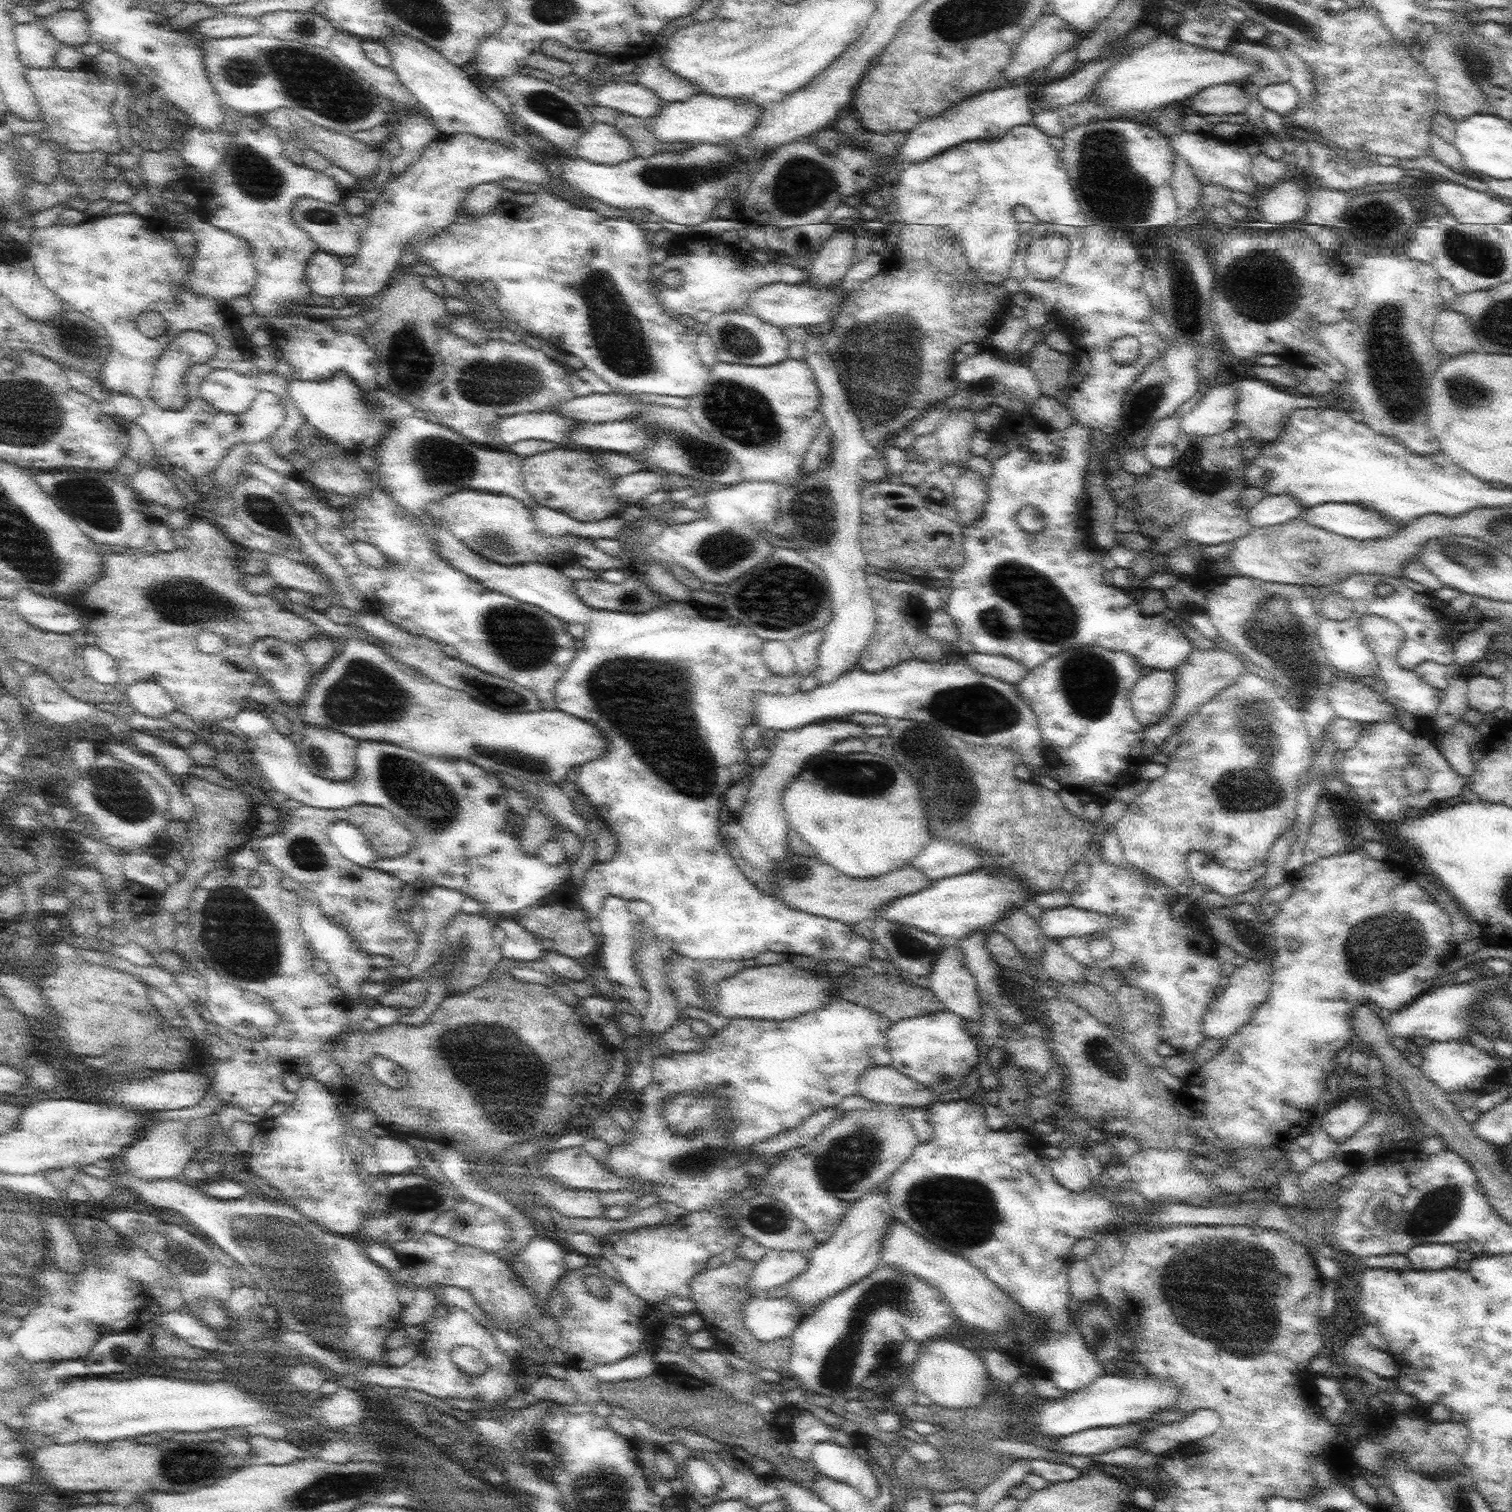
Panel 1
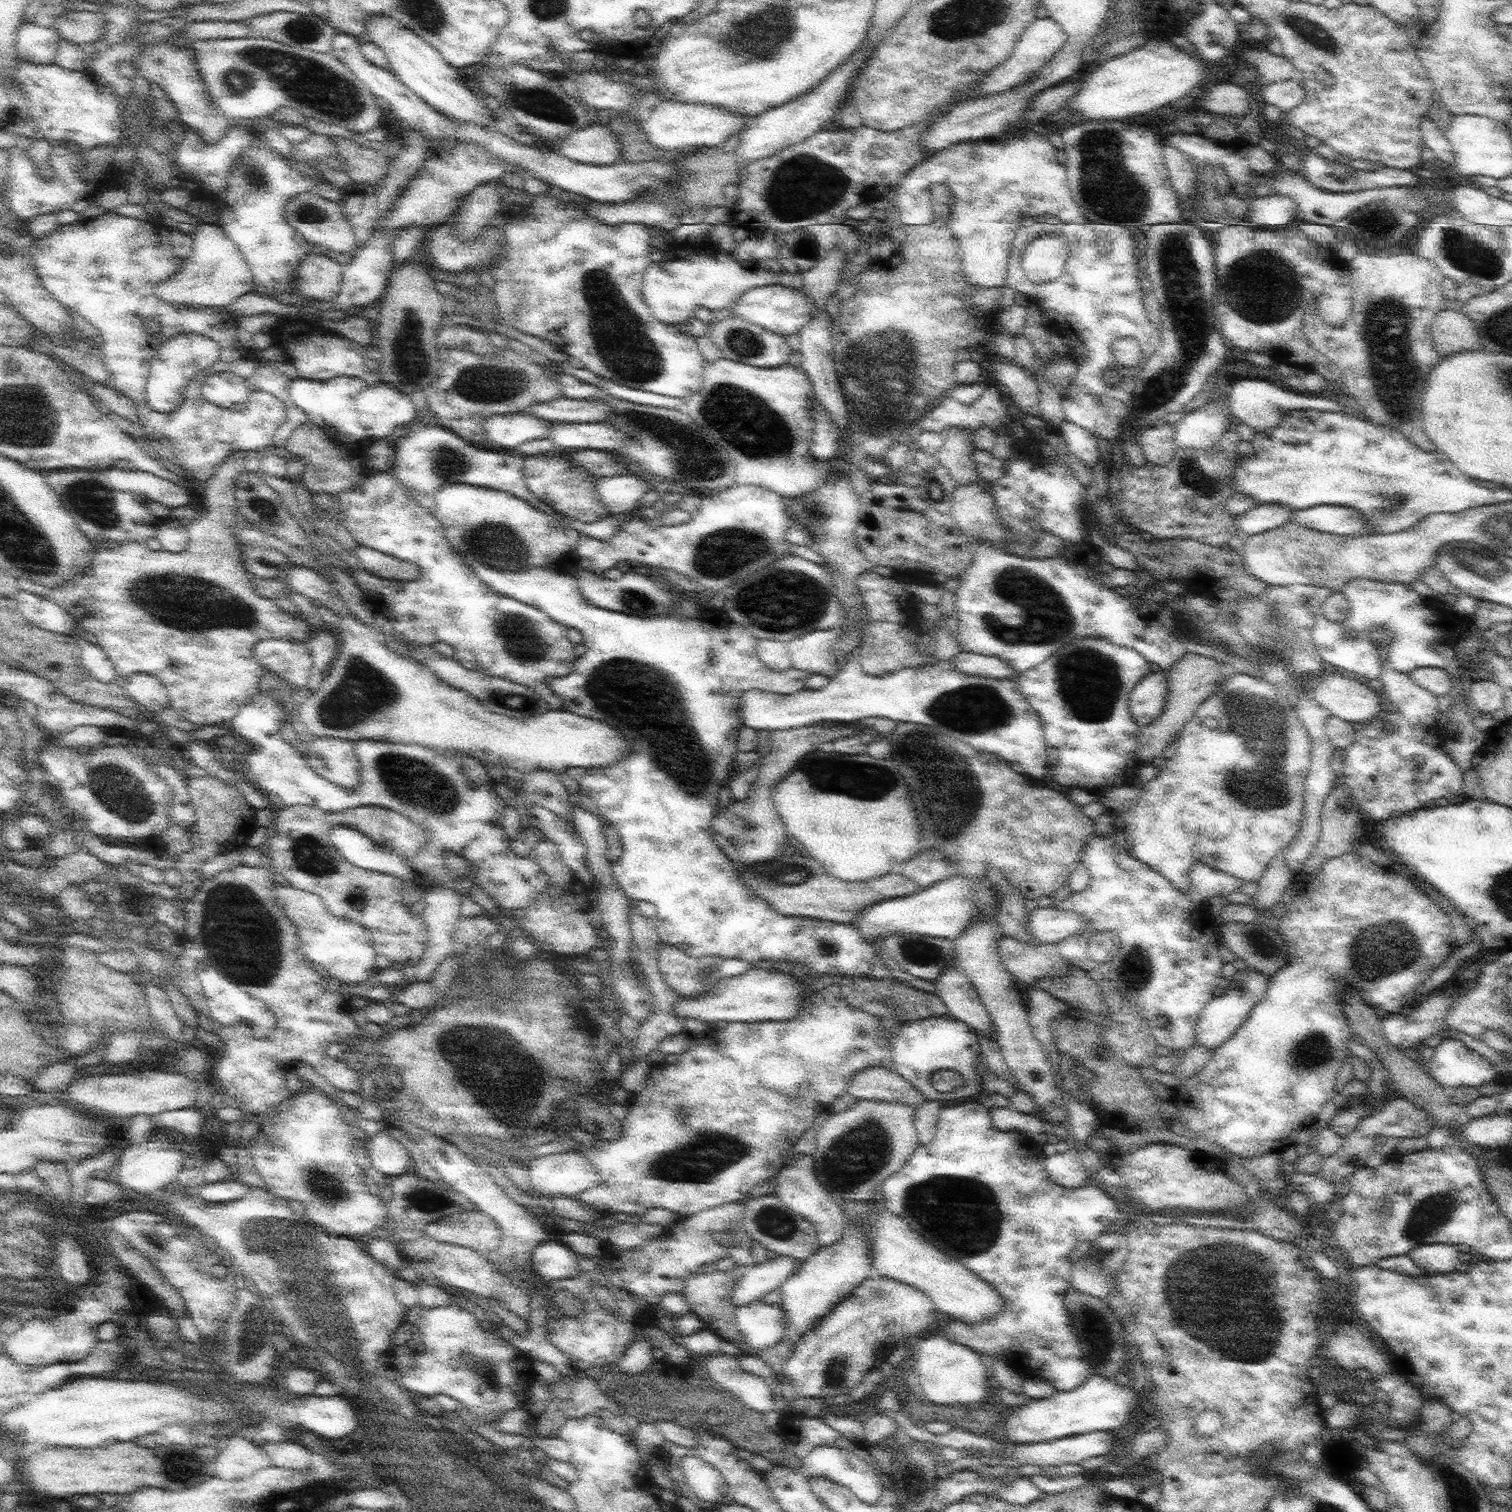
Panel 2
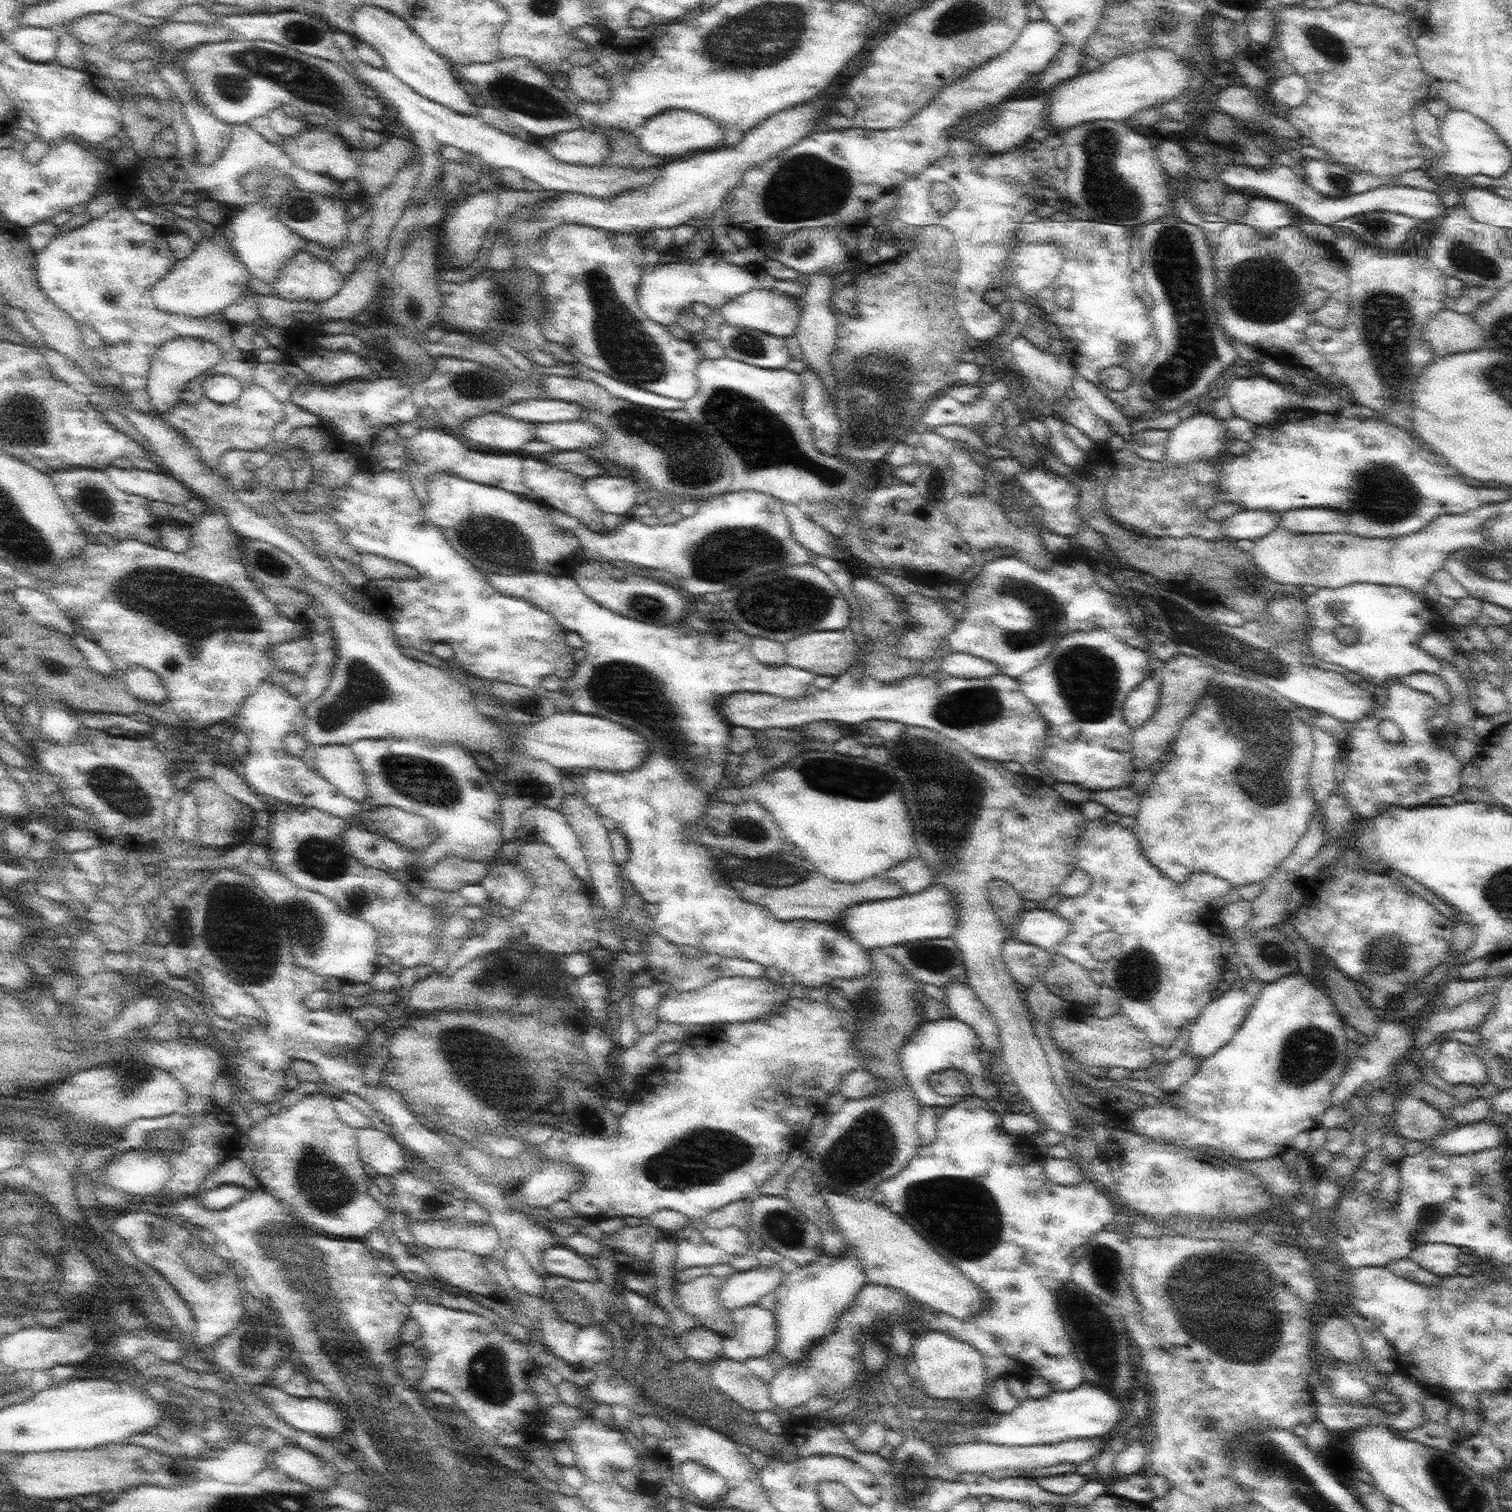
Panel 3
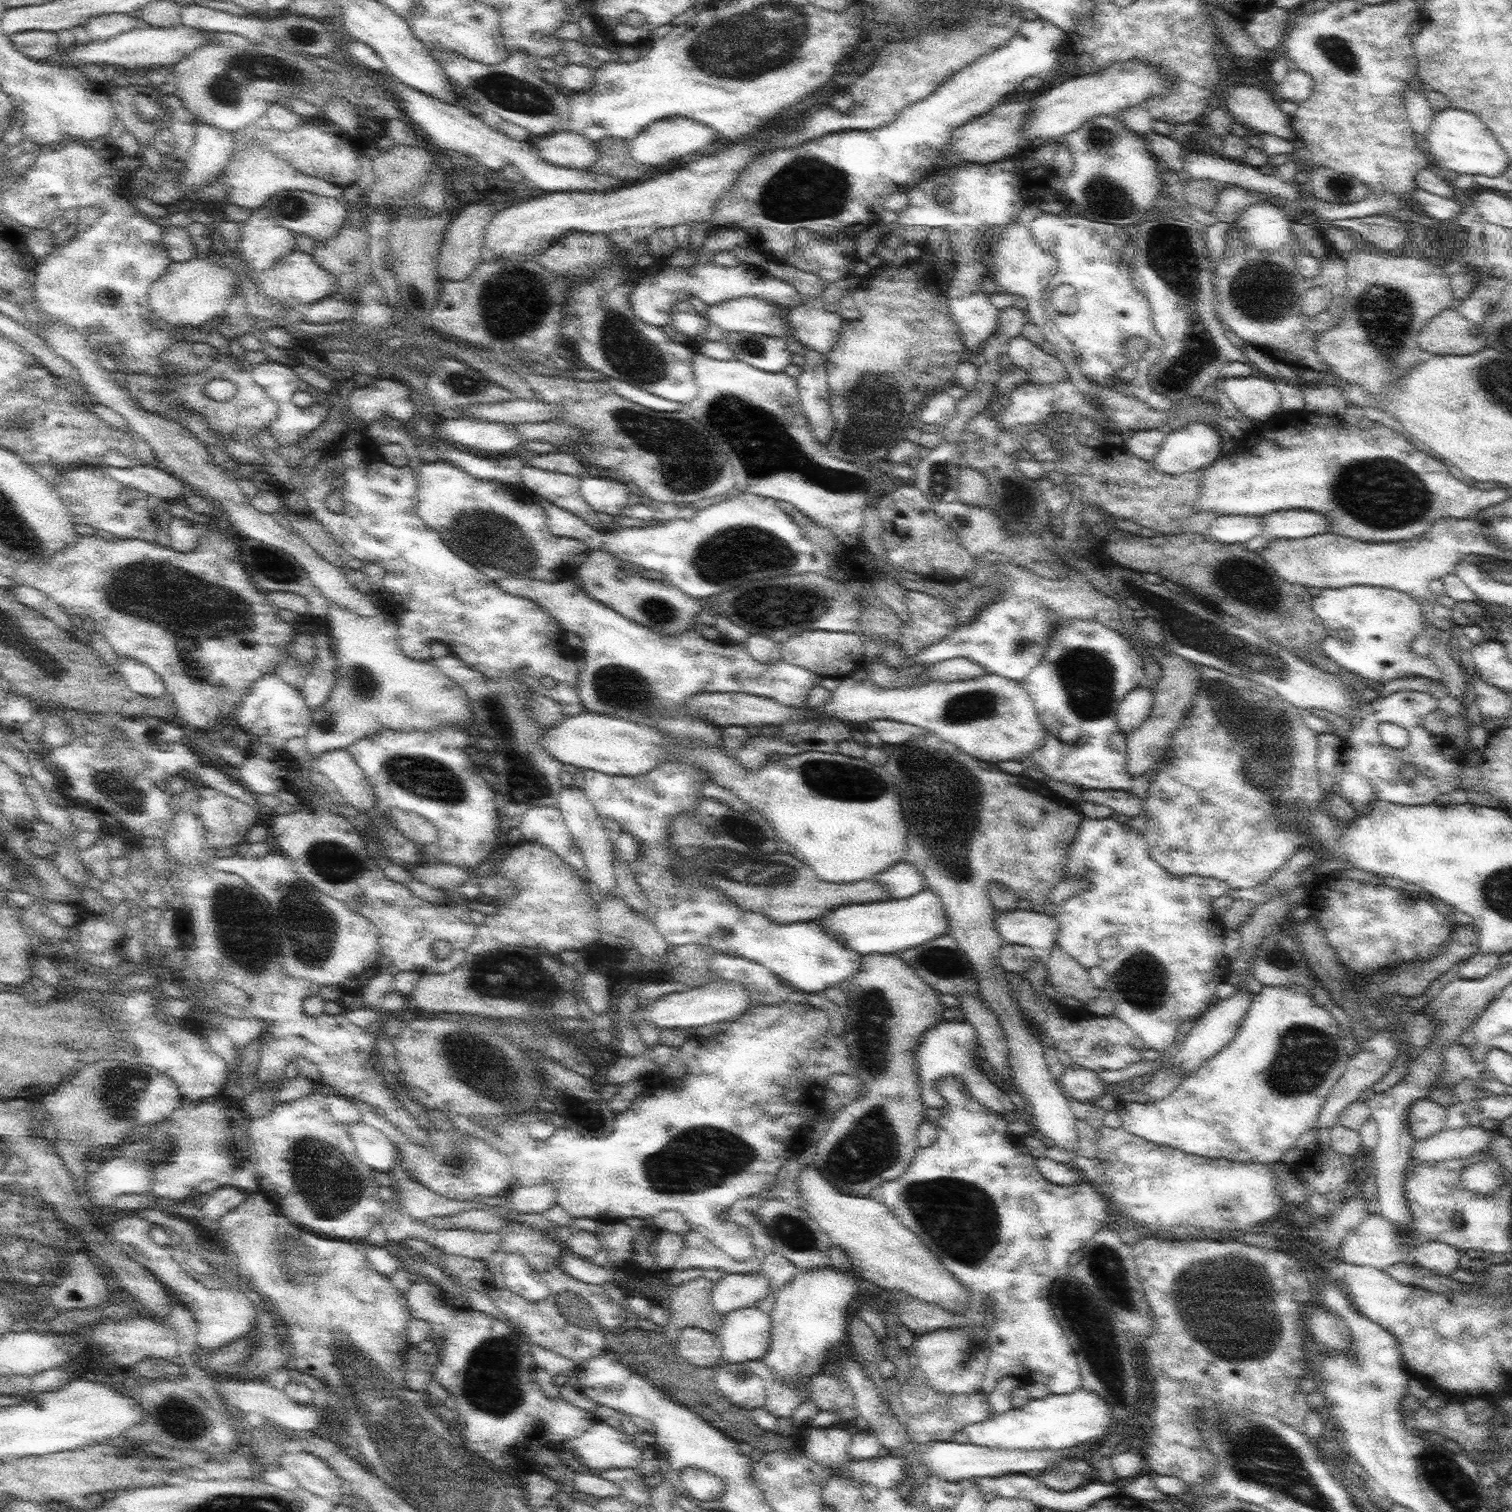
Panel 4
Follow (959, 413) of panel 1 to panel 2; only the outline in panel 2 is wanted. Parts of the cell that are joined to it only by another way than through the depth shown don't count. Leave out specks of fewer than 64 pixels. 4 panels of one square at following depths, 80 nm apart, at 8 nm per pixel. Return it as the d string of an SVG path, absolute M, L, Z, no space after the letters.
M962 427L948 428L942 434L944 446L937 452L939 464L943 464L959 485L979 481L978 469L974 462L975 446L968 437L972 433Z

